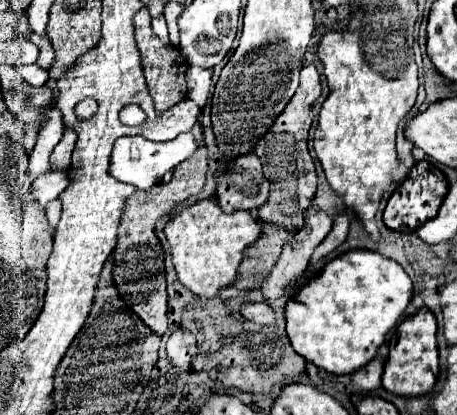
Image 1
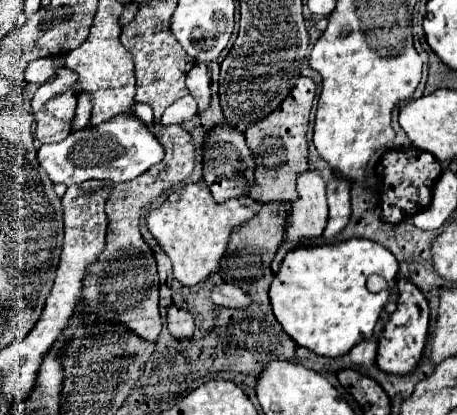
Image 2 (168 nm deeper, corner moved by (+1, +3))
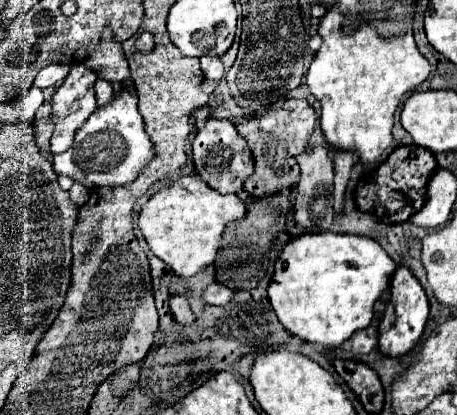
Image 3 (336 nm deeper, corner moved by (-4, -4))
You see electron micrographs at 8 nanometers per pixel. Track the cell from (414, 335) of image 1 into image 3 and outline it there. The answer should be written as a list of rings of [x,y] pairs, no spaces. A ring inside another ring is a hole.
[[[407,266],[395,268],[389,280],[389,292],[391,292],[391,298],[385,306],[385,312],[381,314],[381,324],[379,324],[379,348],[387,356],[403,356],[417,344],[417,340],[423,334],[425,322],[429,316],[429,302],[423,286]]]

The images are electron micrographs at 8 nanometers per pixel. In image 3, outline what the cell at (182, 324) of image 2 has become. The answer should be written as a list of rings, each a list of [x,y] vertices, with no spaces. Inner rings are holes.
[[[179,294],[171,296],[171,298],[169,298],[169,306],[171,306],[173,318],[175,318],[179,324],[193,324],[195,316],[193,316],[193,312],[191,312],[189,302],[187,302],[185,296],[179,296]]]

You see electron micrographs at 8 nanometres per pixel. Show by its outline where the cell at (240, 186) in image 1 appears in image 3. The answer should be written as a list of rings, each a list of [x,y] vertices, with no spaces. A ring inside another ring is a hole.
[[[211,118],[197,130],[193,140],[193,162],[199,176],[219,194],[243,190],[243,182],[253,172],[253,156],[249,152],[249,146],[229,120]]]

